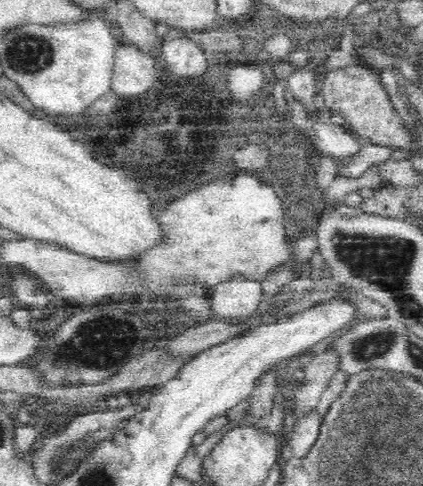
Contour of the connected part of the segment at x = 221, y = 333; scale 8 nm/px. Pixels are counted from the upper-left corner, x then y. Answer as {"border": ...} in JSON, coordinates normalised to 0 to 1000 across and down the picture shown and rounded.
{"border":[[[504,654],[470,671],[447,673],[418,685],[388,706],[407,722],[407,730],[442,730],[470,726],[480,718],[532,706],[546,695],[560,695],[570,667],[530,663]]]}

